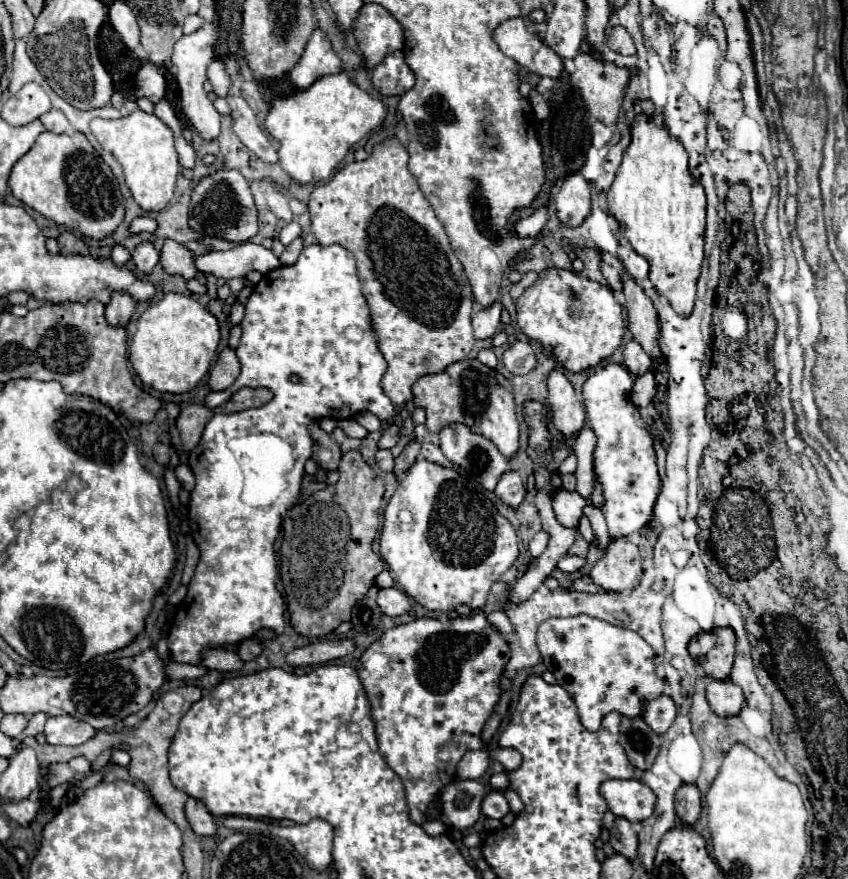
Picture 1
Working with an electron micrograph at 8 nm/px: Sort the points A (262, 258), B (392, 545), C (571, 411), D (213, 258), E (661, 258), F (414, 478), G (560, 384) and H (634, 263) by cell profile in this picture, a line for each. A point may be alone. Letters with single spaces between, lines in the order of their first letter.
A D
B F
C G
E
H

